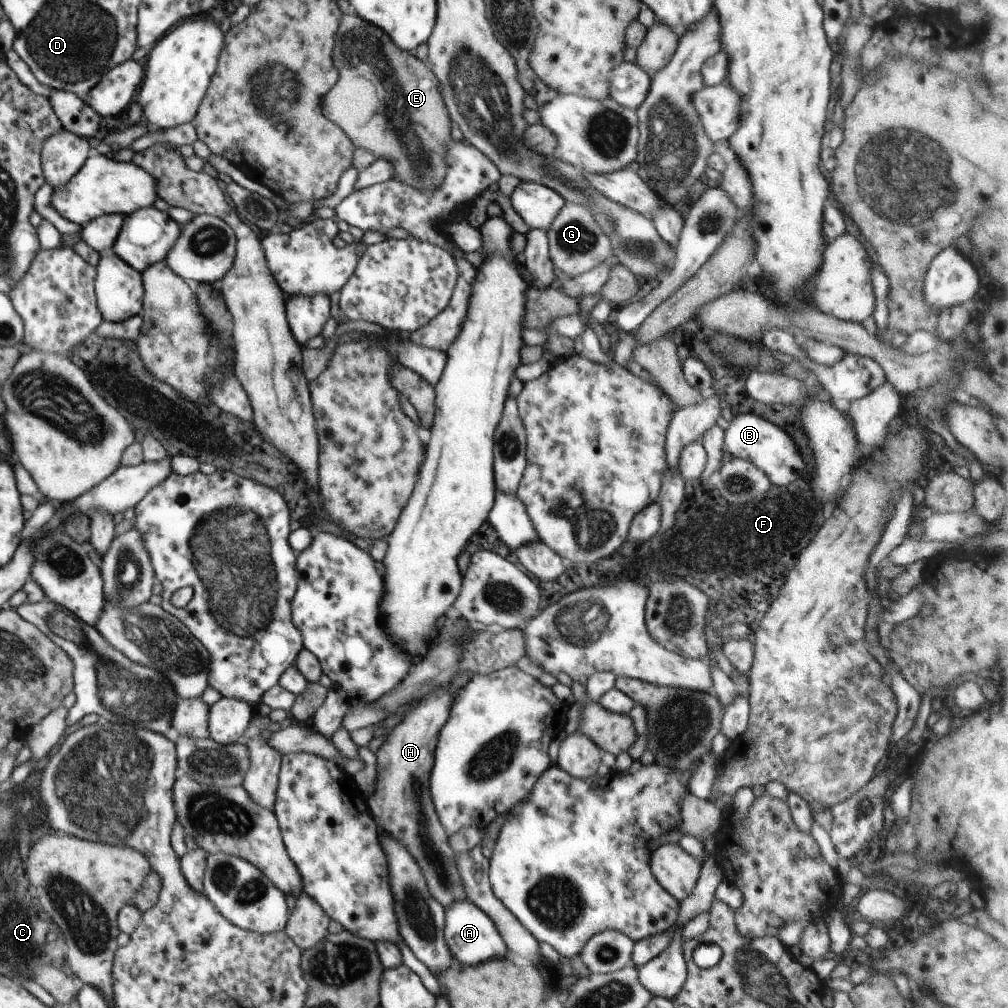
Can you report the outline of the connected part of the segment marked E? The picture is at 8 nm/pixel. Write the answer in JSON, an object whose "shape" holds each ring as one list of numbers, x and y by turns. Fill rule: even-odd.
{"shape":[[352,12,349,16,345,16,340,30,336,31,332,58,334,66,338,69,339,77,336,84,323,97,321,104,323,115,334,124,337,124,346,133,356,149,364,149,371,152,375,156,375,160,386,159,388,162,391,162,394,167,394,179,410,185,420,192,433,193,443,183,447,175,447,147,451,140,454,137,459,137,459,135,455,130,454,122,451,120,451,116,441,95,438,77,431,71,428,62,420,61,416,57,415,52,401,51,400,48,395,46,392,39,383,29,360,18,355,12]]}

